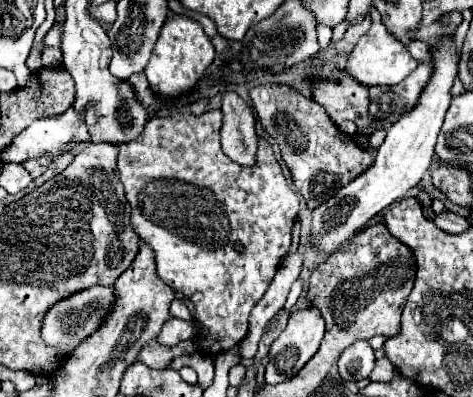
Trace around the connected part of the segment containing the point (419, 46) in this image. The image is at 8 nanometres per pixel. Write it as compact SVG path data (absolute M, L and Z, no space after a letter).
M411 40L411 44L407 44L407 48L409 48L411 56L417 56L417 60L427 62L427 48L429 48L429 44L425 44L421 40Z

